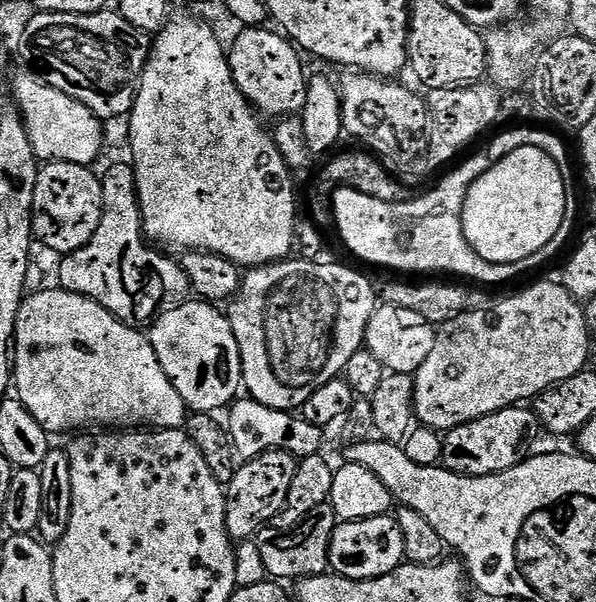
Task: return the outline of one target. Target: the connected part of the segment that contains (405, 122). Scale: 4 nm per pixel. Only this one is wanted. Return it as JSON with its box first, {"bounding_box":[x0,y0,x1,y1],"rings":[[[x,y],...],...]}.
{"bounding_box":[339,71,431,158],"rings":[[[349,71],[345,78],[339,81],[342,98],[342,121],[344,132],[350,137],[358,137],[366,141],[368,148],[382,158],[397,157],[401,153],[401,141],[413,141],[429,125],[431,113],[427,108],[427,101],[417,93],[412,93],[405,85],[400,85],[400,80],[386,79],[364,71]]]}

